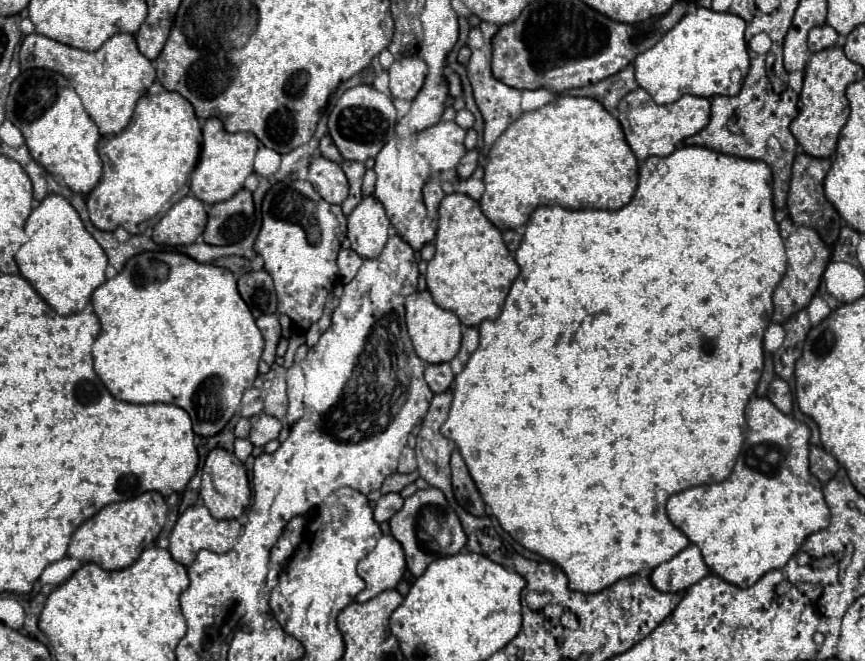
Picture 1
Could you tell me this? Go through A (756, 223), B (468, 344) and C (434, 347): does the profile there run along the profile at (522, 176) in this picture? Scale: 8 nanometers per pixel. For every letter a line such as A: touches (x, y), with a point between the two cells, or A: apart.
A: touches (587, 208)
B: apart
C: apart

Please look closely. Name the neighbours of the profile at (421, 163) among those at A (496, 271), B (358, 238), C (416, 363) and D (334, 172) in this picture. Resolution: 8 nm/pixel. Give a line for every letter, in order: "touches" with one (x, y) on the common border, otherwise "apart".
A: touches (437, 230)
B: touches (384, 210)
C: touches (403, 238)
D: apart

